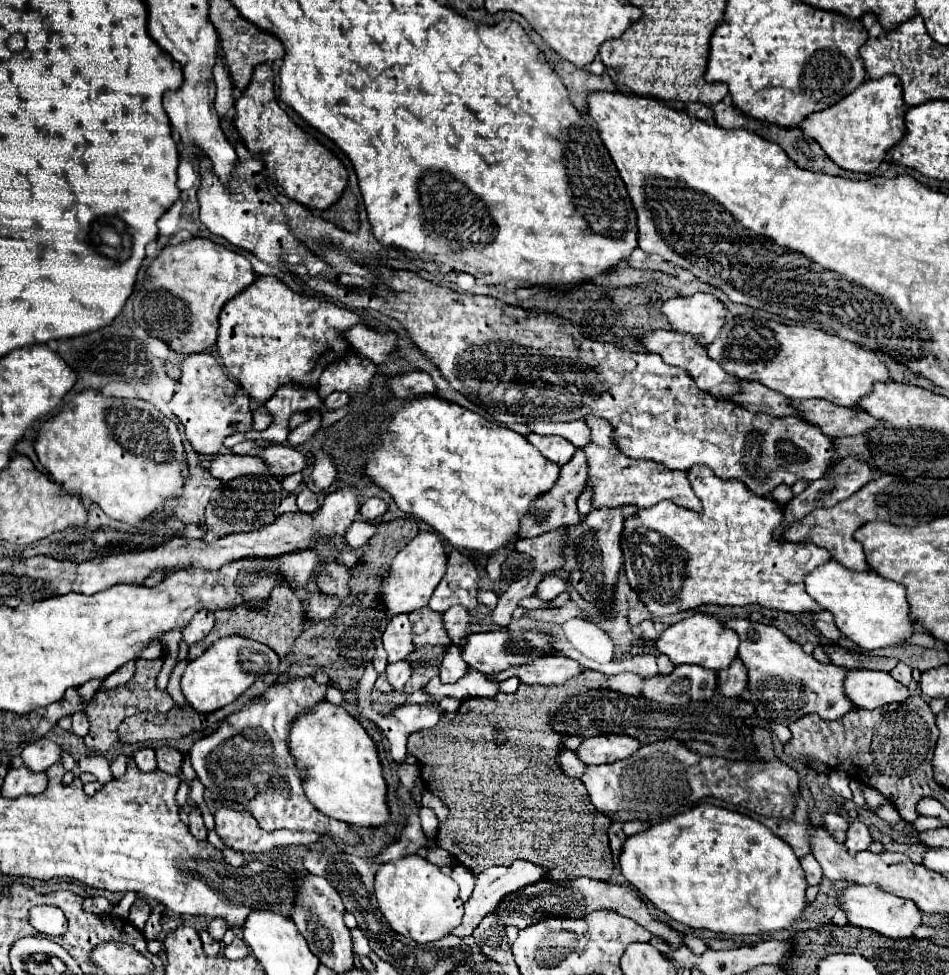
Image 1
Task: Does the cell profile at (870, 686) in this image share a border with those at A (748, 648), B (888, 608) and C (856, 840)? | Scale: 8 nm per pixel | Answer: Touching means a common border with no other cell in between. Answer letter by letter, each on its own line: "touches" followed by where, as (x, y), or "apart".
A: touches (845, 691)
B: apart
C: apart

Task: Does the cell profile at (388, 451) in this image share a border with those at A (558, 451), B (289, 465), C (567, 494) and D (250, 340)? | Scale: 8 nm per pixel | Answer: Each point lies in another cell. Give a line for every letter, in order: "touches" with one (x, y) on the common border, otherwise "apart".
A: touches (541, 453)
B: apart
C: touches (538, 500)
D: apart

